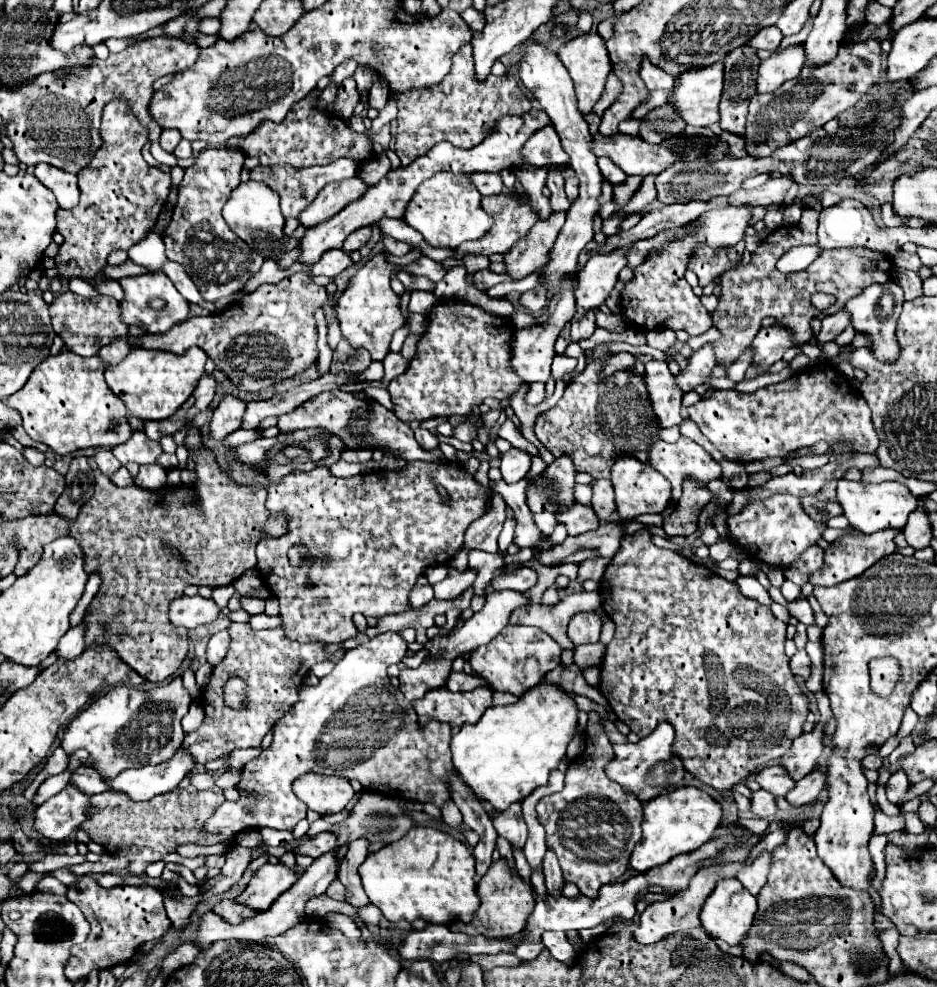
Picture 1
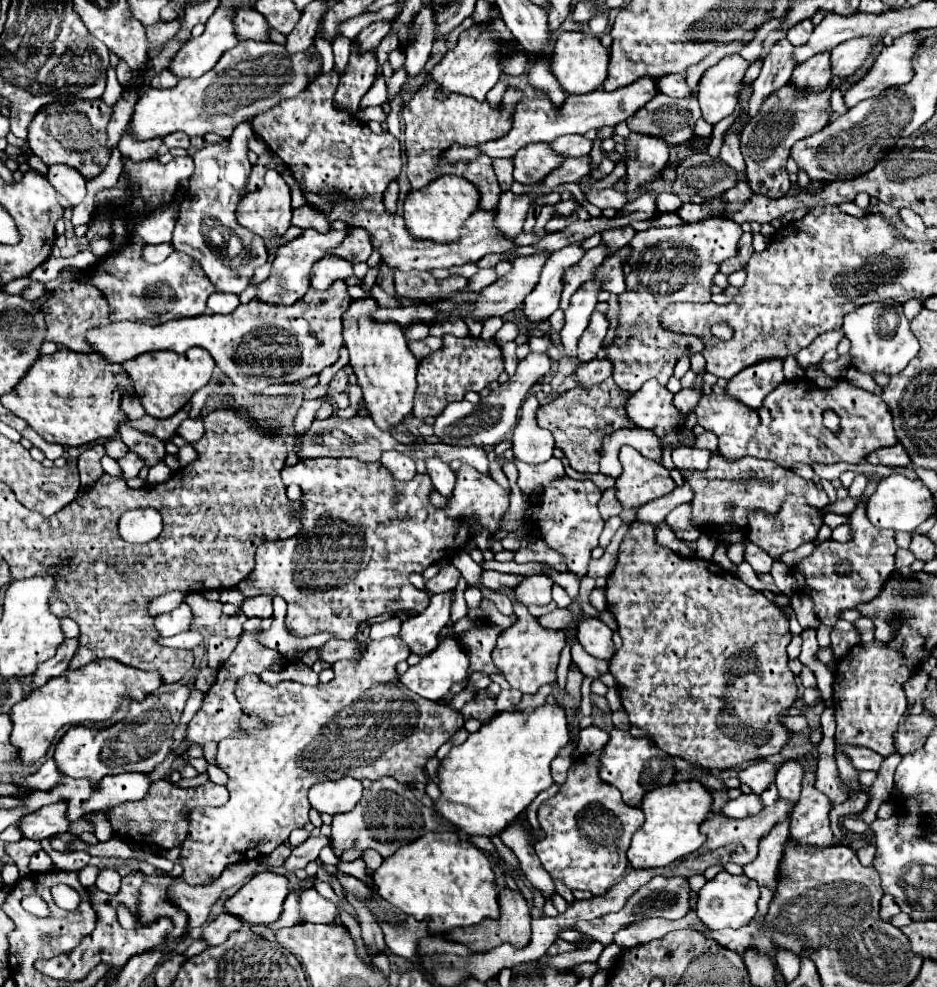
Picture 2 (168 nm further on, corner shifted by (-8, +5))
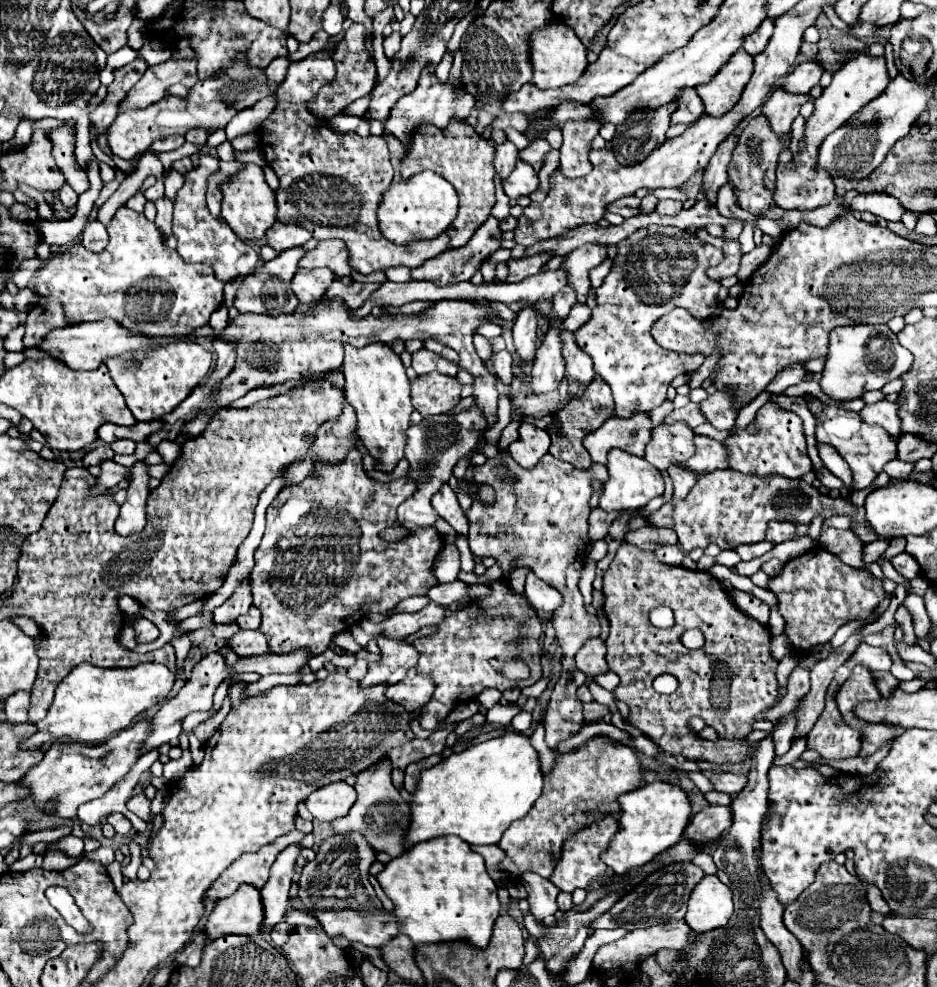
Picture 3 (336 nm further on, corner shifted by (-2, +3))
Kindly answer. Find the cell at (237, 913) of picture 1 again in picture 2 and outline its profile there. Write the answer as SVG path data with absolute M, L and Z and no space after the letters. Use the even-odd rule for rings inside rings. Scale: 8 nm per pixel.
M222 913L222 915L218 915L212 923L208 923L208 925L204 927L202 937L208 941L210 947L214 947L214 945L224 943L230 933L240 931L242 927L244 927L244 921L242 921L242 919L238 919L236 915L230 915L230 913Z

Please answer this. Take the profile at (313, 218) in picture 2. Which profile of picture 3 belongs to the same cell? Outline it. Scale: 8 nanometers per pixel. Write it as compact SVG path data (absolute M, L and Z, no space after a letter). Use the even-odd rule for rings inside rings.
M274 223L268 231L266 231L266 243L276 251L282 253L286 249L292 247L300 247L302 243L306 243L312 235L308 235L308 231L304 231L302 227L284 227L280 223Z

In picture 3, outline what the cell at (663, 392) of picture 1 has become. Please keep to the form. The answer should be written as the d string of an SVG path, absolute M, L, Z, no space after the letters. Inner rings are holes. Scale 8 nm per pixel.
M636 413L632 419L612 417L600 427L584 437L584 447L590 453L592 463L606 465L606 453L612 447L624 449L636 457L644 457L644 447L648 445L652 433L652 423L648 413Z

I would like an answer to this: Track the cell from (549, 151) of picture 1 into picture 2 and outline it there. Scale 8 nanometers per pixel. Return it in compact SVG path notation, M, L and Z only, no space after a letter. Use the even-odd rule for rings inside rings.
M530 143L514 157L514 179L522 185L536 185L546 173L562 165L562 161L564 157L550 143Z

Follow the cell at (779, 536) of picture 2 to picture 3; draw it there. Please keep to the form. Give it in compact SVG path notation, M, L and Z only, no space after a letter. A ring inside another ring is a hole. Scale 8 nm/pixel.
M772 521L772 523L768 525L766 539L774 541L774 543L778 545L778 543L782 543L782 541L790 539L790 537L792 537L792 533L794 533L794 527L792 527L792 523L778 523L778 521Z

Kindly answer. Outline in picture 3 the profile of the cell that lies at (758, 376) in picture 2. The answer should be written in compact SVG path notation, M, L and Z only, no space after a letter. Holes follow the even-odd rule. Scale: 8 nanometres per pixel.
M716 391L714 395L706 397L700 403L700 411L706 417L706 423L710 423L714 429L728 431L734 425L734 419L738 411L732 407L730 391Z

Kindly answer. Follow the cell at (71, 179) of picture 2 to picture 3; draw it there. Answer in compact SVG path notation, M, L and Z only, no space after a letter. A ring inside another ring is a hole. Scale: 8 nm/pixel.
M68 183L58 191L58 195L60 195L60 203L62 203L66 209L72 209L72 207L76 205L76 201L78 201L76 191L74 191Z

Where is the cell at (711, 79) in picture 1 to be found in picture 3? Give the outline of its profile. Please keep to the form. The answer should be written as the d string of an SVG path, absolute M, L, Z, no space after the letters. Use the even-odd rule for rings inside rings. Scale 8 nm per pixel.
M736 51L732 55L728 67L712 79L712 83L706 83L704 87L698 87L698 95L706 105L706 115L720 117L728 113L740 99L746 83L750 81L750 75L754 71L754 59L744 51Z

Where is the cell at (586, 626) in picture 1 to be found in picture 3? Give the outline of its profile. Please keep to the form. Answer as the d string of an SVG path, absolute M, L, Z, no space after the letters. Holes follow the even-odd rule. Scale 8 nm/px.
M592 639L592 641L584 643L584 647L576 653L574 659L576 659L576 667L588 677L596 677L596 675L608 671L606 645L602 639Z

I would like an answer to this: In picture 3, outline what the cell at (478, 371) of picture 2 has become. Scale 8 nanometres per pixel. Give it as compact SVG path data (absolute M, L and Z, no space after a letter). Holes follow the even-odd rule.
M440 373L422 375L416 381L412 381L412 405L422 417L440 415L440 413L452 409L460 401L460 389L462 389L462 385L458 383L456 377L444 377Z

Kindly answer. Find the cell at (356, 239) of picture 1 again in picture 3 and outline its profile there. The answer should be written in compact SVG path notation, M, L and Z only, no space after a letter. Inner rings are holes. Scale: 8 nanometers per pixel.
M340 239L320 241L318 247L308 251L298 265L306 269L328 267L336 277L346 277L352 271L352 267L348 265L348 249L344 247L344 243L340 243Z

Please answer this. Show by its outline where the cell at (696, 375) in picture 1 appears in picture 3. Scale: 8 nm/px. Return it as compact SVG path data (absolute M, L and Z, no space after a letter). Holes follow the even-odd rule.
M684 423L658 425L652 429L652 439L644 459L656 469L668 469L672 461L688 461L694 455L694 433Z

